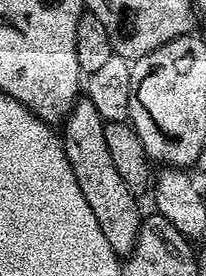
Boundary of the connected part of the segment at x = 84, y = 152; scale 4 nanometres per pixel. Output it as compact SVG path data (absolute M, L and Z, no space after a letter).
M78 98L73 101L73 109L63 121L63 143L71 162L71 170L75 174L75 182L79 182L79 190L83 190L87 206L91 206L91 214L95 214L95 219L99 221L103 238L107 238L117 257L124 258L133 251L141 229L143 211L137 205L138 197L127 186L127 182L123 182L119 170L115 170L115 162L107 150L106 123L89 100Z

